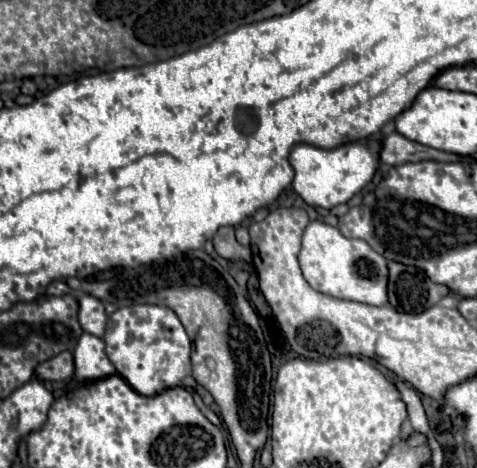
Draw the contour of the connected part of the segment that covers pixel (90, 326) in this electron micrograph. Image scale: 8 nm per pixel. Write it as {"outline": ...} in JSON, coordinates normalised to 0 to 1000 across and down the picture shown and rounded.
{"outline":[[[184,628],[164,632],[164,688],[184,714],[214,722],[222,684],[226,684],[226,675],[222,675],[218,650],[210,641],[201,641],[197,632],[184,632]]]}

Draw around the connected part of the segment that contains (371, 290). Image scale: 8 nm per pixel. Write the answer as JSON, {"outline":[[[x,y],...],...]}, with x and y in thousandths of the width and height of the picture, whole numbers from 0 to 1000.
{"outline":[[[658,470],[646,479],[633,504],[633,534],[625,543],[625,560],[642,603],[688,632],[717,641],[767,645],[780,654],[809,650],[805,607],[813,607],[813,573],[809,551],[776,530],[763,513],[725,509],[704,483],[692,483],[675,470]]]}

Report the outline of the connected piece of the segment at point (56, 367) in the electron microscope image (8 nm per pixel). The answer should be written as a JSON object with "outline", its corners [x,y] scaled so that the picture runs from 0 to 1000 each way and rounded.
{"outline":[[[130,752],[126,761],[113,761],[109,769],[96,769],[75,786],[75,803],[101,816],[126,816],[155,799],[155,769],[147,752]]]}

